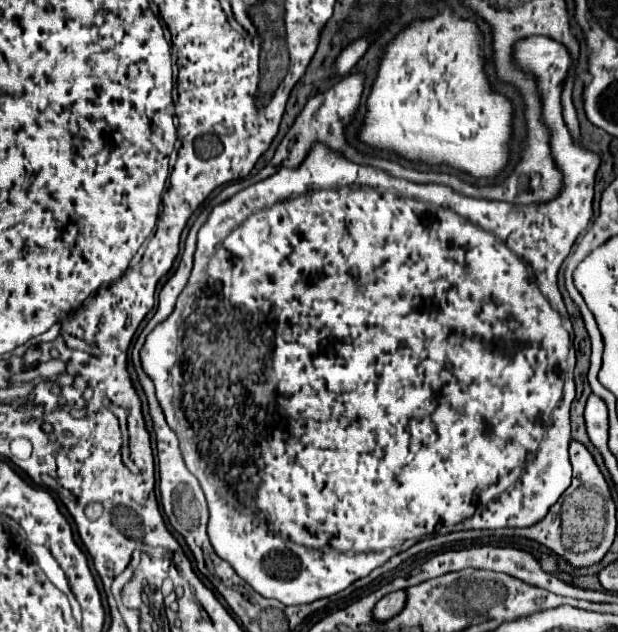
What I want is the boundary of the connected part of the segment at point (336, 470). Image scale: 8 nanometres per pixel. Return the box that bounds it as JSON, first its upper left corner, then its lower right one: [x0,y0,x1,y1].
[141,35,599,605]

